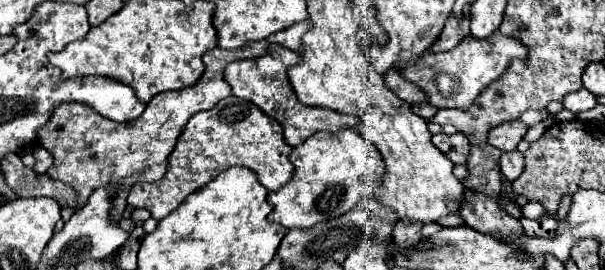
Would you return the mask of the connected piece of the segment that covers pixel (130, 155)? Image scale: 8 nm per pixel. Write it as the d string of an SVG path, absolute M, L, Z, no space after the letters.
M310 19L256 43L248 43L240 49L228 51L228 49L214 47L206 51L202 57L206 71L198 79L198 83L180 91L164 91L160 95L154 95L146 105L146 111L140 115L140 121L136 121L136 125L120 125L116 121L108 121L100 117L94 109L88 109L84 105L60 105L60 109L52 113L52 121L48 121L48 125L44 127L44 133L40 133L40 145L54 155L54 165L46 173L52 179L72 185L80 193L80 205L84 205L86 199L92 195L92 191L98 189L100 185L118 183L120 193L114 199L112 219L120 221L126 209L126 195L130 187L140 181L152 183L164 177L168 167L168 155L172 153L188 119L194 113L212 109L218 101L230 95L230 85L224 81L226 65L236 59L254 59L266 55L268 47L273 43L278 43L296 53L302 53L302 35L308 29L310 29Z

